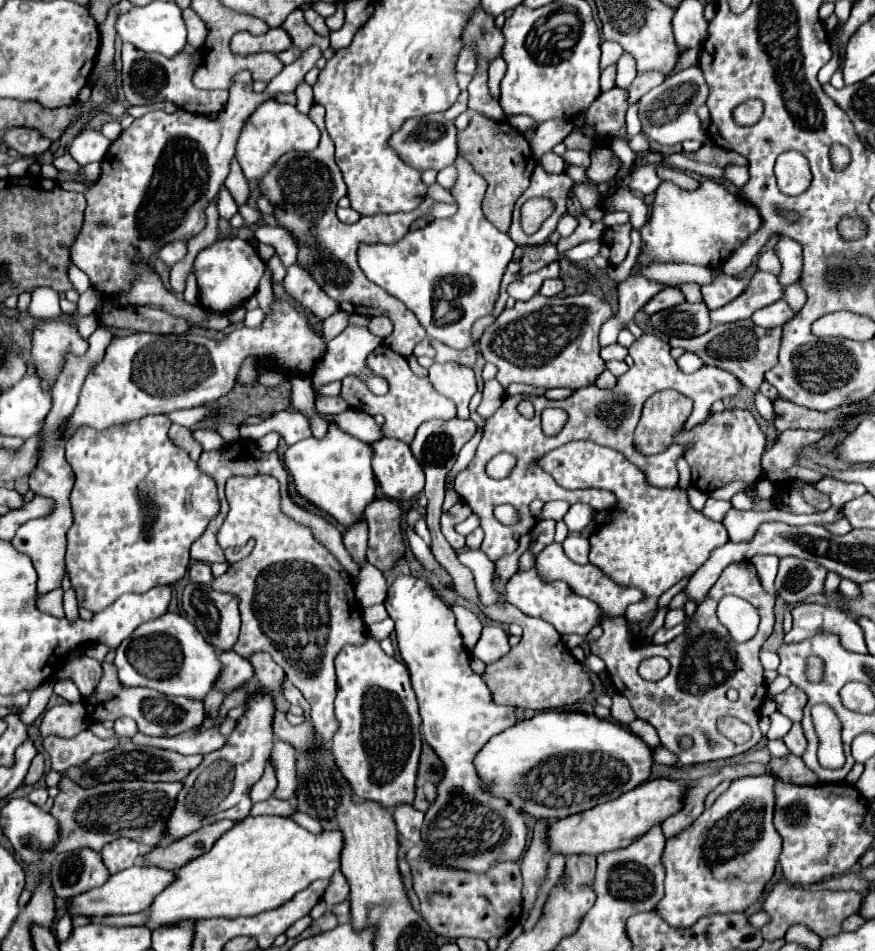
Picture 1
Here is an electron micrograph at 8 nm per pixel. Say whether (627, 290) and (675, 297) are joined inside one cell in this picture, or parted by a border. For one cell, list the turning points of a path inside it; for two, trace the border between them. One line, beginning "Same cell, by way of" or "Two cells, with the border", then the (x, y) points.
Two cells, with the border (640, 313), (642, 306), (647, 301), (650, 301), (659, 291), (668, 287)

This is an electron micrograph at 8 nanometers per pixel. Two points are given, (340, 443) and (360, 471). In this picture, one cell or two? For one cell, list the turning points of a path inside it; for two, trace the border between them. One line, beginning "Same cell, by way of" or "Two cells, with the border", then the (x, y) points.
Same cell, by way of (347, 457)

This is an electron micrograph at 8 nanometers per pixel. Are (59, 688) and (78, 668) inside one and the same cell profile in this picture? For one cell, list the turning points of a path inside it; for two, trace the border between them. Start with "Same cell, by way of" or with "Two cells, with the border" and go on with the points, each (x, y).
Two cells, with the border (55, 680), (61, 680), (64, 678), (72, 679), (75, 682), (75, 685), (77, 685), (77, 689), (80, 691), (82, 700)

